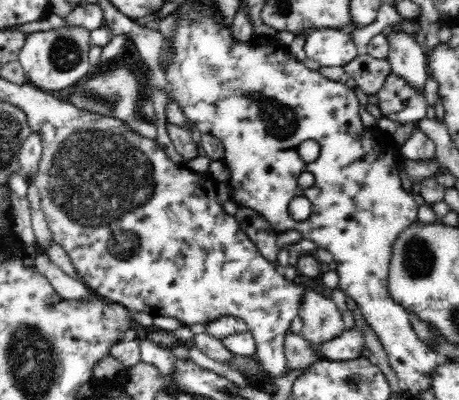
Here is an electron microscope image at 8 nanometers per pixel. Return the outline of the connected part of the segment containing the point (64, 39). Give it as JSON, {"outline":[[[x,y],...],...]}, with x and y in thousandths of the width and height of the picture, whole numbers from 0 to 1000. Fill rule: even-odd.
{"outline":[[[139,63],[102,80],[59,85],[41,153],[65,210],[102,230],[122,233],[183,198],[196,175],[192,128],[198,118],[196,78],[183,68]]]}

